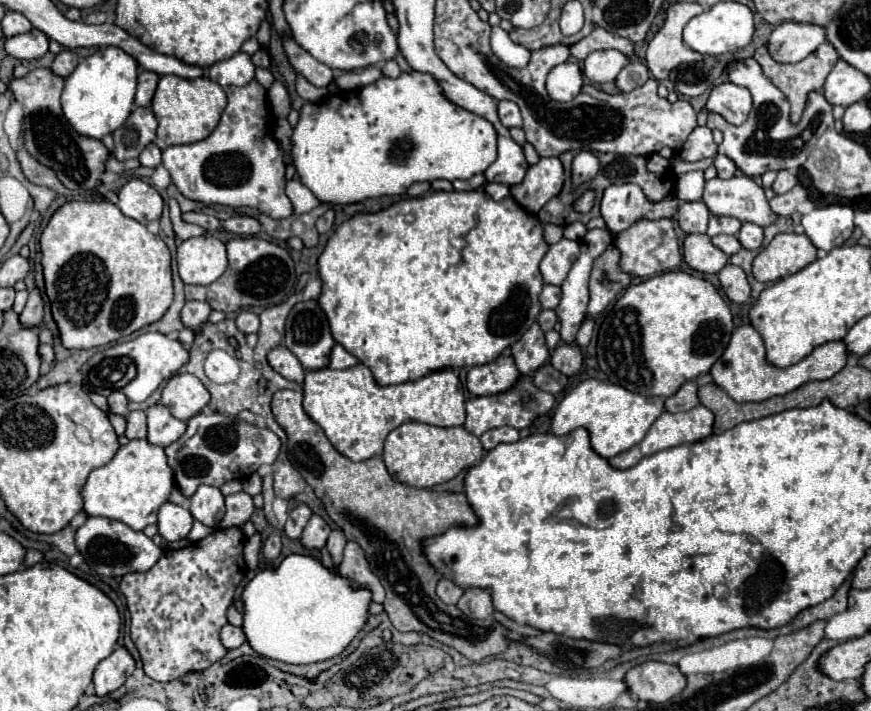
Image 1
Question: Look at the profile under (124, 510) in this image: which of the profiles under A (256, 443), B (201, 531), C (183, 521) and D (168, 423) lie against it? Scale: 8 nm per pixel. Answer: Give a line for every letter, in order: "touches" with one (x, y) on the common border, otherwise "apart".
A: touches (170, 467)
B: apart
C: touches (159, 508)
D: touches (154, 444)

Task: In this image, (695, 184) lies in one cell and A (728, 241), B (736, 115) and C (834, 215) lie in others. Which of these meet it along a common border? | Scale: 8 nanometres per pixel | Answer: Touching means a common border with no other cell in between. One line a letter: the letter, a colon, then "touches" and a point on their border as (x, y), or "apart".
A: apart
B: apart
C: apart

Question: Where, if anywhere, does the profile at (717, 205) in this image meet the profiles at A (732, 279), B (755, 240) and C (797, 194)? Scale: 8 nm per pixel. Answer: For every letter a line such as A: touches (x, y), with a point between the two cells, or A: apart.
A: apart
B: touches (754, 223)
C: touches (772, 210)

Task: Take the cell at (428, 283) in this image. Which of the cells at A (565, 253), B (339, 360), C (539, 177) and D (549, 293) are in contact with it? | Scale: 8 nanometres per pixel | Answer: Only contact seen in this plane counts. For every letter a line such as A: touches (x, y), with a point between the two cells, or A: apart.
A: touches (539, 265)
B: touches (347, 351)
C: touches (521, 206)
D: touches (538, 297)

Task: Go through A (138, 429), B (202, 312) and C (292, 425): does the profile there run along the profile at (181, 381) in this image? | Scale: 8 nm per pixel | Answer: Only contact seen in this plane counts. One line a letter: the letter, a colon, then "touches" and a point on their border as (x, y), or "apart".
A: apart
B: apart
C: apart

